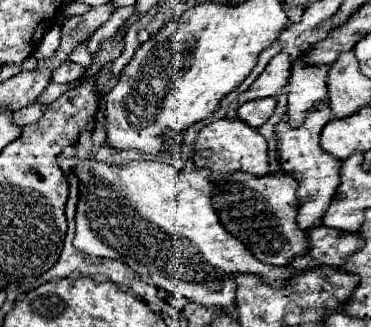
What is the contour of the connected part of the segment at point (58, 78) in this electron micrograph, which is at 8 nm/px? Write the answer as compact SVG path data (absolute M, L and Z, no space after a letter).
M65 62L65 64L61 64L59 68L53 70L53 82L61 82L61 84L73 82L73 80L81 78L83 72L85 72L83 66L79 66L75 62Z

